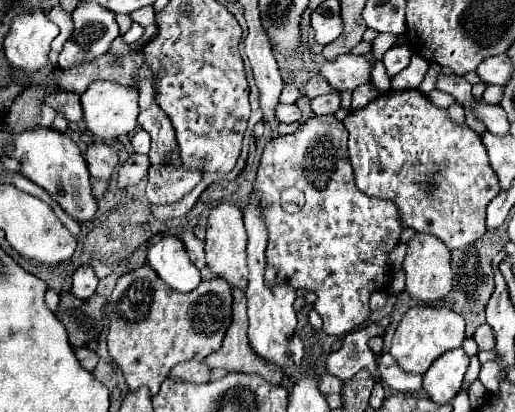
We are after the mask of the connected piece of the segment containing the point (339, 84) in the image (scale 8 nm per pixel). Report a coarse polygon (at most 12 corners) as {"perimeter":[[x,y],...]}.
{"perimeter":[[362,55],[324,63],[320,75],[338,91],[370,81]]}

